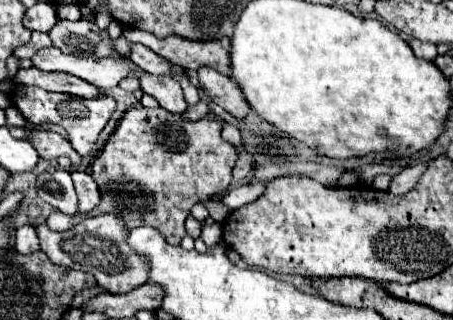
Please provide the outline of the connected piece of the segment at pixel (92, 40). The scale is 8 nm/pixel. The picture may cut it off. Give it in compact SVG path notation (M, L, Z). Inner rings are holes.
M57 21L49 31L57 49L75 57L121 57L113 51L113 41L107 31L101 31L91 21Z

